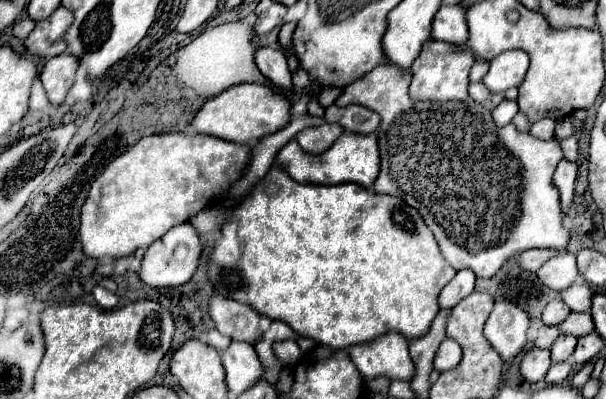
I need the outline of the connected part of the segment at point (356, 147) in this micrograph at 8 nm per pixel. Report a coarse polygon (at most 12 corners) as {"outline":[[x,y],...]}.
{"outline":[[343,133],[323,155],[291,139],[275,165],[299,183],[357,183],[379,175],[377,135]]}

